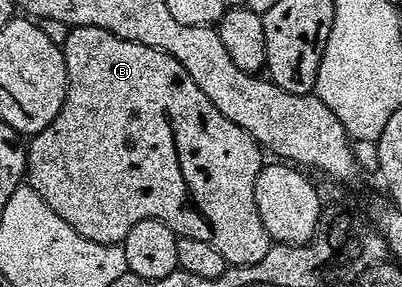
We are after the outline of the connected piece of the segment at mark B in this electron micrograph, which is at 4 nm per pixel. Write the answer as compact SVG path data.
M92 25L72 27L69 31L69 39L65 39L61 48L67 68L65 103L53 119L53 123L49 123L49 127L34 134L26 146L26 184L30 185L33 191L37 191L37 195L41 195L41 199L45 199L45 203L49 203L49 207L53 207L53 211L57 211L57 215L61 215L61 219L65 219L65 223L73 227L73 231L85 235L85 239L93 243L120 244L125 239L125 235L133 231L133 223L141 223L141 219L157 219L170 227L179 237L201 239L204 243L217 247L217 251L225 255L228 265L261 263L261 259L265 259L265 255L271 250L273 242L265 231L265 223L261 223L261 211L257 211L255 188L257 175L265 164L265 153L253 139L253 135L237 127L237 123L225 119L225 115L221 115L221 111L213 107L209 95L205 95L201 87L193 83L189 71L185 71L185 67L181 67L181 63L177 63L177 59L173 59L173 55L169 55L164 49L154 49L145 43L121 39L101 27Z

